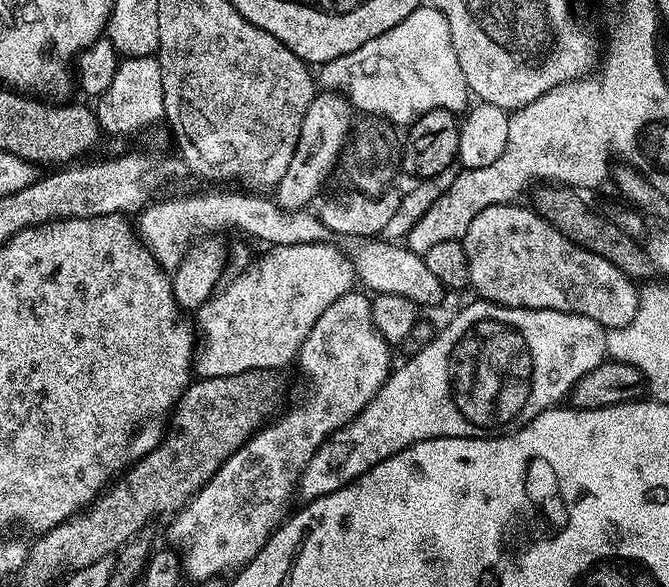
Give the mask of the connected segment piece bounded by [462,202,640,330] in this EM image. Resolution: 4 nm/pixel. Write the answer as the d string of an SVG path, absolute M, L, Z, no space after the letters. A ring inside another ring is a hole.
M513 202L511 204L486 206L486 210L479 212L470 222L470 230L466 230L466 234L462 237L462 243L466 250L468 283L471 291L476 291L475 295L481 300L487 300L489 304L501 304L507 308L545 308L546 310L558 310L559 312L569 312L570 314L585 316L594 322L598 322L605 330L621 328L629 324L634 318L634 314L638 308L638 302L640 301L638 288L633 280L622 270L618 270L618 266L614 266L614 262L606 262L606 258L598 258L598 254L590 254L590 250L586 250L582 246L570 242L550 221L544 219L539 212L533 210L531 207L528 207L529 209L523 208L522 205L523 203Z

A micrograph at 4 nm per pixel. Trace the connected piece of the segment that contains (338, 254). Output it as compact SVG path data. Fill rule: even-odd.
M294 243L291 246L282 246L281 244L271 245L264 250L264 254L255 257L252 263L242 271L235 275L232 281L224 290L223 288L214 294L211 299L207 300L202 307L195 311L196 328L202 337L202 343L194 360L195 373L201 378L206 377L230 377L238 373L246 373L252 371L273 371L280 370L280 367L286 365L291 359L292 361L299 355L302 342L306 340L310 334L310 330L314 328L315 322L322 316L323 311L336 302L342 294L353 291L356 284L356 268L353 266L351 257L342 252L337 243Z

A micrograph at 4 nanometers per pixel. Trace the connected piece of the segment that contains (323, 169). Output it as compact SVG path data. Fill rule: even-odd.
M324 90L312 99L310 110L306 110L306 118L302 118L298 146L294 146L294 158L290 158L290 166L286 174L282 174L282 182L274 189L274 199L280 207L288 212L299 212L311 205L308 203L319 194L324 179L337 167L338 157L346 147L352 116L354 109L347 95Z

